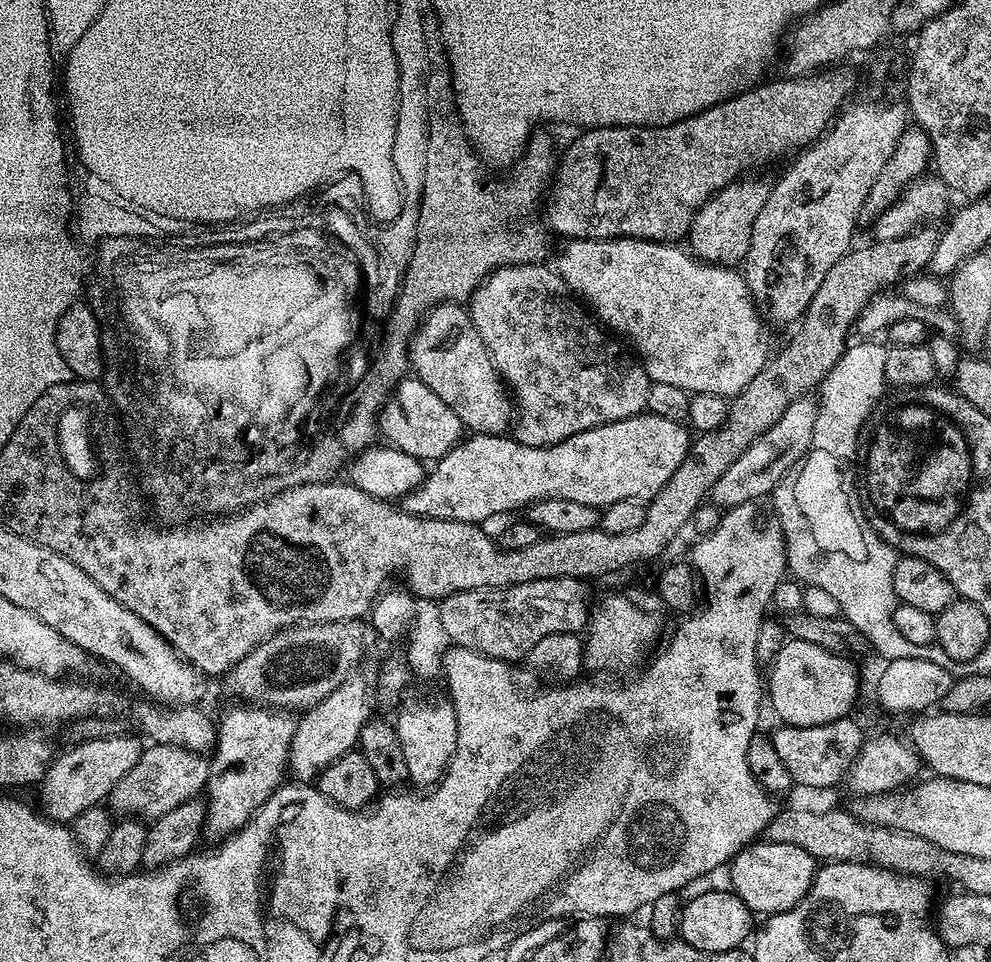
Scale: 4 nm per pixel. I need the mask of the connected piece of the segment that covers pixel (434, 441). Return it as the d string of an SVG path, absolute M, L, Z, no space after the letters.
M405 378L397 384L395 392L378 413L378 430L391 447L403 448L406 454L421 462L437 462L462 440L466 432L458 414L454 414L430 386L415 378Z

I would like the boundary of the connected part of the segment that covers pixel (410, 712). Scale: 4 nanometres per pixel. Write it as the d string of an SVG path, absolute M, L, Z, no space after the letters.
M408 700L394 719L394 727L405 755L408 780L416 783L417 789L435 785L443 777L460 743L462 724L456 721L455 706L448 700Z

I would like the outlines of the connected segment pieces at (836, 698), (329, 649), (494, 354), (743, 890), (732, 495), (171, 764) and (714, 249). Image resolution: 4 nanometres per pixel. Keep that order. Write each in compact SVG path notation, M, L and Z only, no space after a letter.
M785 639L784 644L770 661L772 669L766 672L766 696L772 699L772 708L781 716L784 724L794 726L822 726L826 722L843 720L849 715L852 703L860 692L860 676L853 661L847 655L831 652L810 642Z
M343 620L341 623L316 623L293 625L281 629L268 640L264 640L254 650L235 664L227 673L229 690L246 699L250 704L269 707L273 710L305 712L324 701L338 686L350 676L364 652L364 628L360 620Z
M537 262L494 268L470 297L474 326L514 401L510 436L518 443L532 447L560 443L580 431L643 413L648 408L650 387L645 372L620 372L620 368L610 368L610 360L598 360L598 354L586 352L586 348L576 348L574 332L560 332L560 308L558 304L550 304L550 282L559 278L560 273L555 267L548 266Z
M761 839L749 842L732 857L728 876L732 879L731 891L742 898L754 914L785 912L795 906L807 894L816 876L818 861L815 856L806 854L802 846L790 846L786 842L770 842Z
M799 398L766 430L766 434L758 437L748 447L746 454L718 478L710 493L711 499L721 509L736 508L739 504L750 504L759 501L759 496L767 497L775 489L778 481L785 472L795 468L804 459L804 453L812 447L812 435L814 434L814 422L816 421L816 404L808 398Z
M173 744L145 747L130 774L126 774L126 778L122 778L108 795L107 807L124 818L139 818L144 822L162 818L162 814L170 814L174 806L197 799L207 789L210 764L204 759L199 752L191 752Z
M748 174L737 178L713 196L696 211L692 219L692 231L688 233L687 243L692 243L690 252L699 260L710 264L727 266L739 265L746 258L750 250L750 234L754 234L754 222L766 206L766 198L770 194L772 184L769 181L759 180L758 177Z

